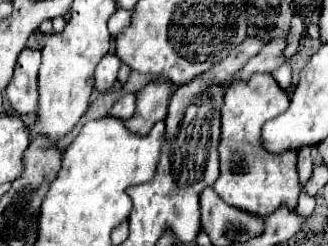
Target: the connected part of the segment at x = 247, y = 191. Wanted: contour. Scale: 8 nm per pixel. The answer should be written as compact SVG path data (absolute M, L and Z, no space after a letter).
M257 73L247 83L231 83L225 91L221 109L221 171L217 183L213 183L213 189L225 203L231 203L233 207L253 215L263 215L263 219L283 205L295 209L301 191L297 179L297 153L285 151L281 155L271 155L261 147L261 129L265 121L281 115L281 111L287 107L289 95L273 81L273 75Z

